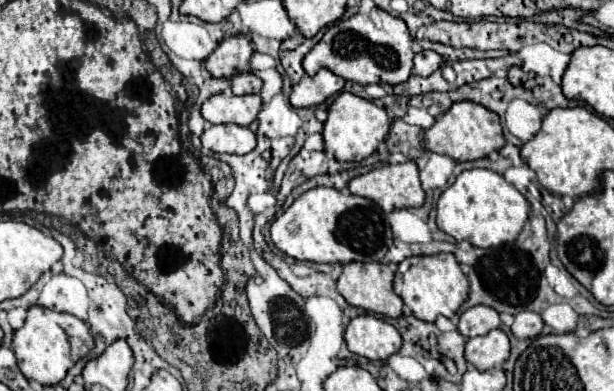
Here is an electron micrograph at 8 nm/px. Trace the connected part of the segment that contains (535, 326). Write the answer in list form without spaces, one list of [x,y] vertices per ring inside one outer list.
[[[520,311],[514,317],[512,333],[518,339],[536,339],[540,335],[542,327],[544,327],[544,321],[542,321],[542,317],[538,313],[534,313],[534,311]]]

